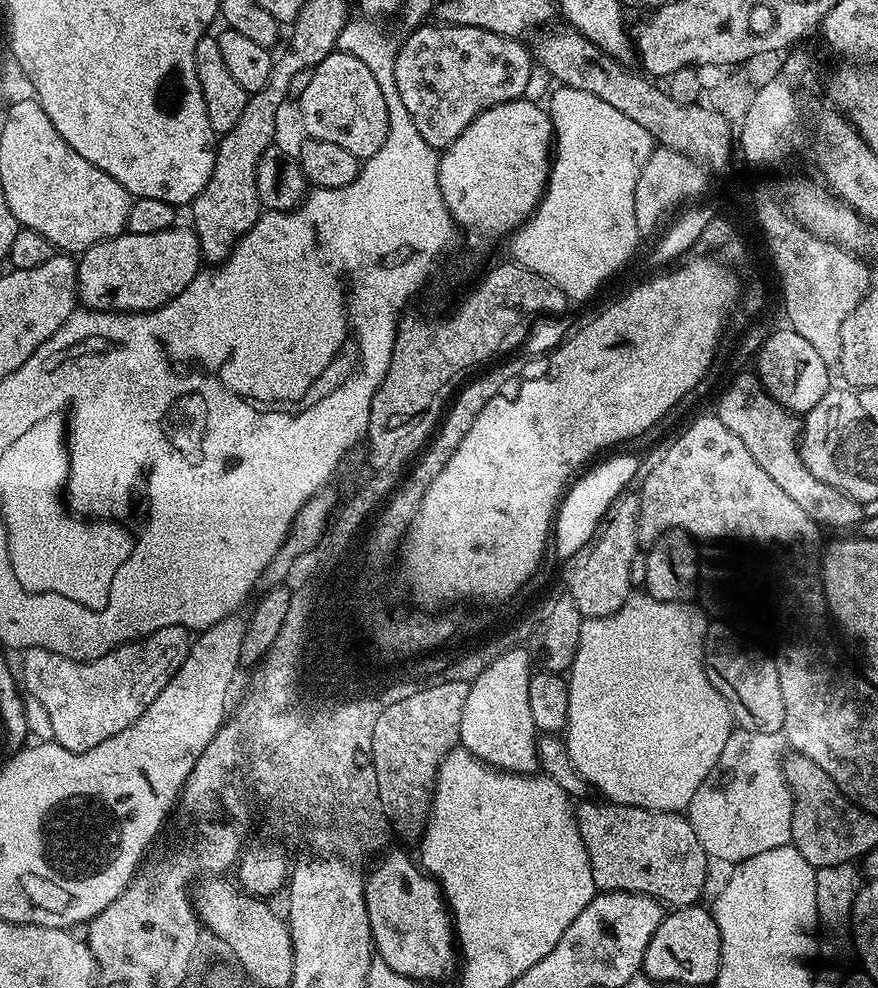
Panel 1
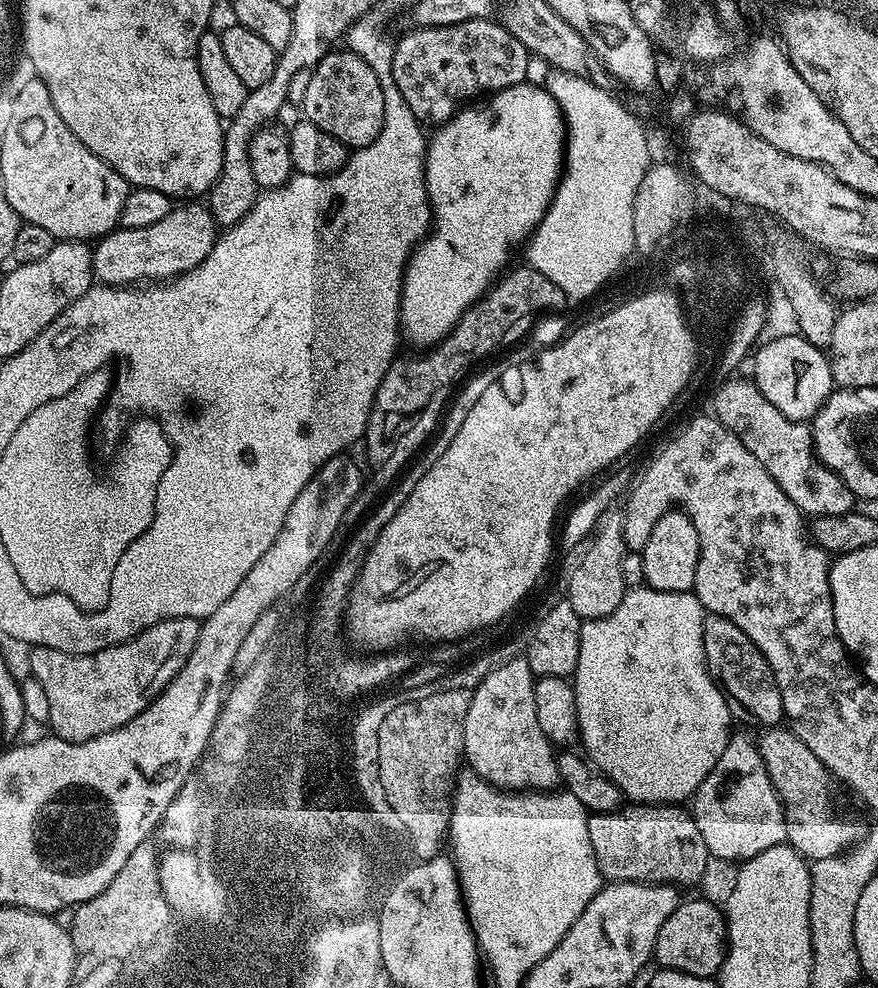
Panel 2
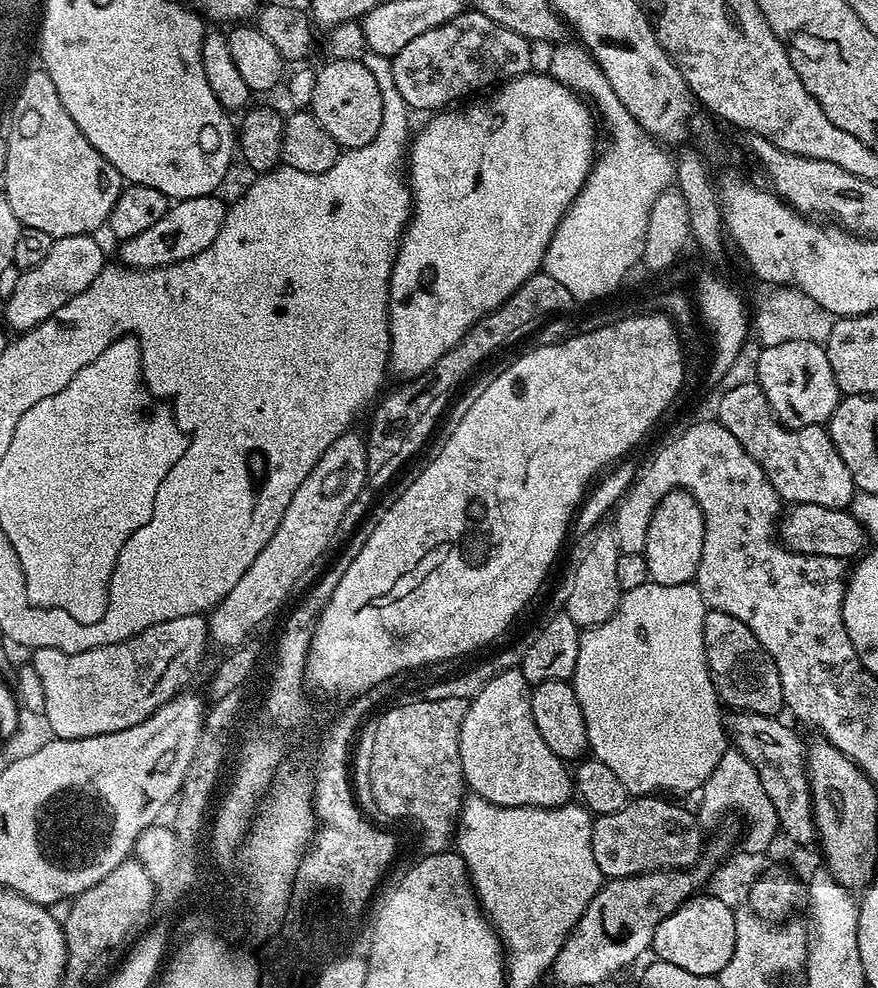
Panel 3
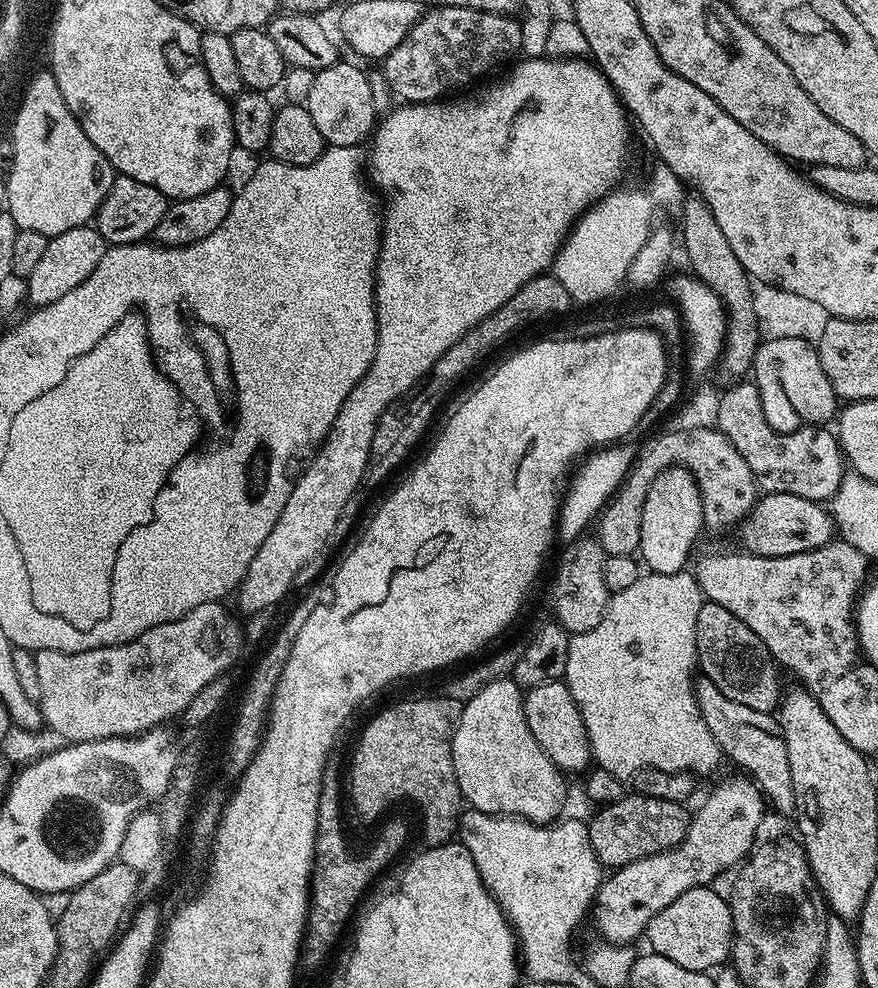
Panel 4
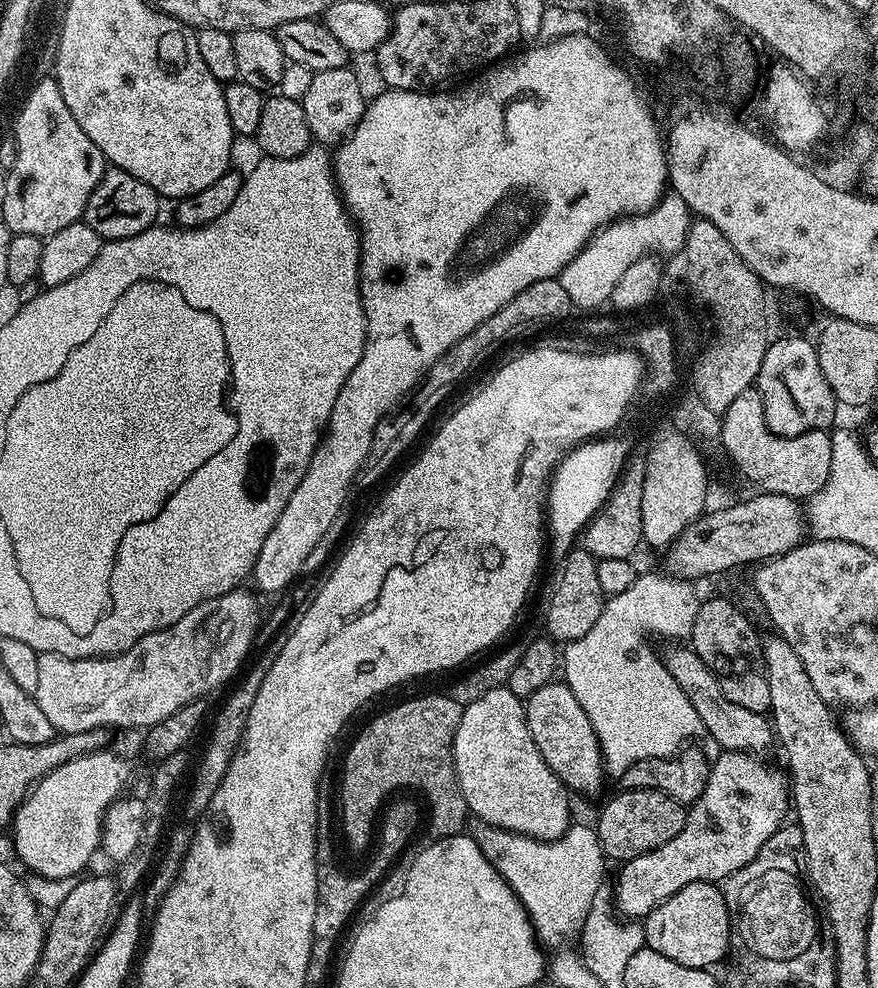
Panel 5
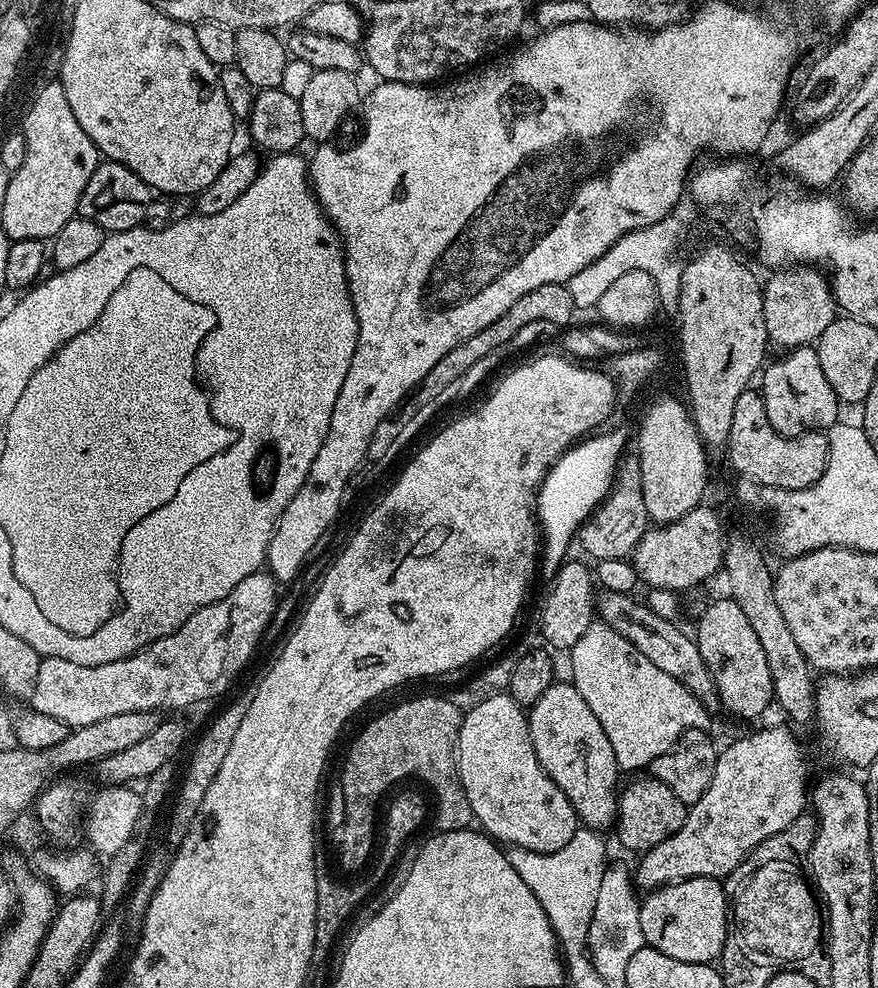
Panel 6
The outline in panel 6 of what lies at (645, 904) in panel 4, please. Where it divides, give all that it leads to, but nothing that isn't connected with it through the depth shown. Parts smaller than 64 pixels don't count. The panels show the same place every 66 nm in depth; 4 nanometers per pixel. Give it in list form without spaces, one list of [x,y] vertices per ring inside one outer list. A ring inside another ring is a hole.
[[[760,728],[719,749],[710,786],[698,801],[690,805],[688,817],[682,826],[673,836],[666,838],[666,842],[658,842],[658,846],[639,857],[640,865],[634,868],[634,884],[637,889],[661,888],[663,884],[689,880],[695,876],[725,878],[731,875],[741,861],[747,860],[760,843],[776,837],[778,830],[785,831],[786,826],[794,822],[794,818],[805,815],[810,800],[808,760],[800,753],[800,744],[791,732],[793,729],[788,728]]]

